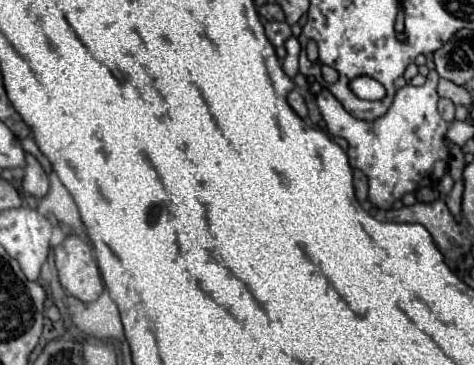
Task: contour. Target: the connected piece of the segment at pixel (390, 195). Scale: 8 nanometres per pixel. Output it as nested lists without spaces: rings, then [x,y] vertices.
[[[431,70],[423,86],[417,88],[413,84],[405,84],[397,90],[387,114],[373,122],[353,118],[329,90],[323,90],[317,96],[319,110],[327,122],[327,132],[331,136],[343,136],[349,142],[349,162],[369,178],[369,200],[377,208],[389,210],[405,194],[415,194],[419,188],[431,186],[435,172],[437,182],[447,174],[449,148],[445,134],[449,124],[437,110],[437,80],[437,72]]]

